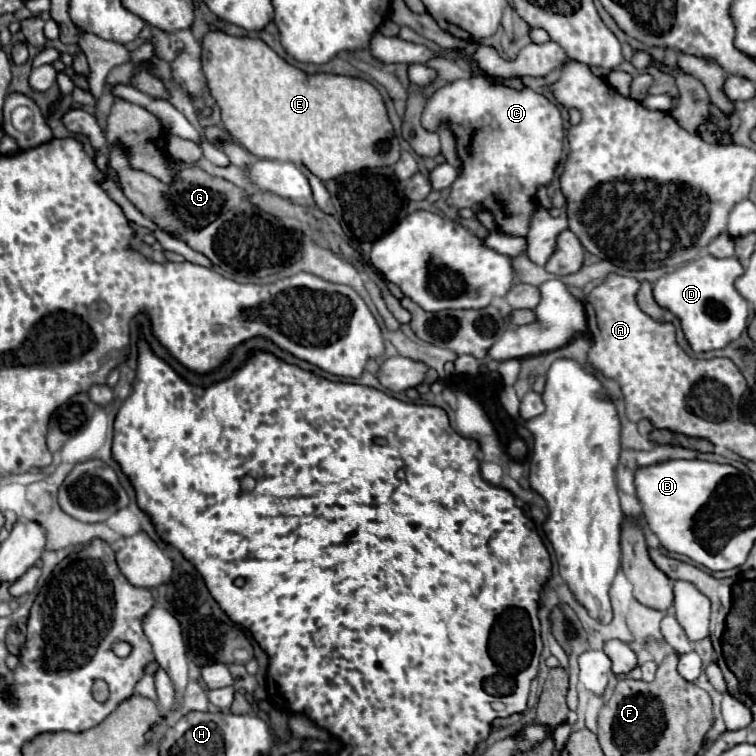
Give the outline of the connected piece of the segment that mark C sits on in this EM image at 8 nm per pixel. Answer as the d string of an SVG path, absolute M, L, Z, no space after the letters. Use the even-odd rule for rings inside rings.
M471 76L467 80L455 80L453 84L439 88L425 104L421 124L435 132L443 122L453 130L457 138L457 152L463 162L463 174L453 182L447 202L457 208L483 204L493 212L503 234L527 236L529 218L535 210L535 188L539 184L547 184L553 178L563 150L563 122L557 104L529 88L513 90L501 84L493 84L483 76ZM471 128L477 128L477 132L471 134Z

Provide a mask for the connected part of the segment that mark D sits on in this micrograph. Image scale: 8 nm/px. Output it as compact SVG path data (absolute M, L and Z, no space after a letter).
M707 254L661 276L653 284L653 296L657 304L671 310L681 320L683 334L695 352L725 348L729 342L737 340L747 328L749 306L747 300L739 296L739 292L733 286L733 282L743 272L745 270L735 256L713 258Z

